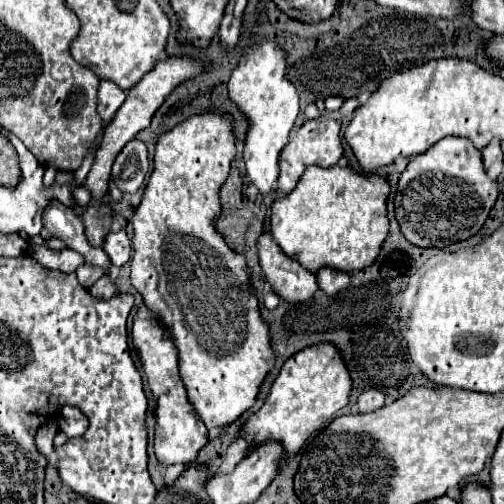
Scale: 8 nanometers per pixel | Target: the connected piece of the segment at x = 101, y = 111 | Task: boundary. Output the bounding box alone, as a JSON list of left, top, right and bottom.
[98,81,126,125]

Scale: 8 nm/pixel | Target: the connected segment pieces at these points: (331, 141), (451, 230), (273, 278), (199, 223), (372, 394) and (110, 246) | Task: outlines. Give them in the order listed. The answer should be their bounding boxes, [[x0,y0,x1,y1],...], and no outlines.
[[278,115,342,193],[394,137,498,247],[258,233,318,301],[132,111,274,429],[358,389,384,413],[102,231,130,267]]

